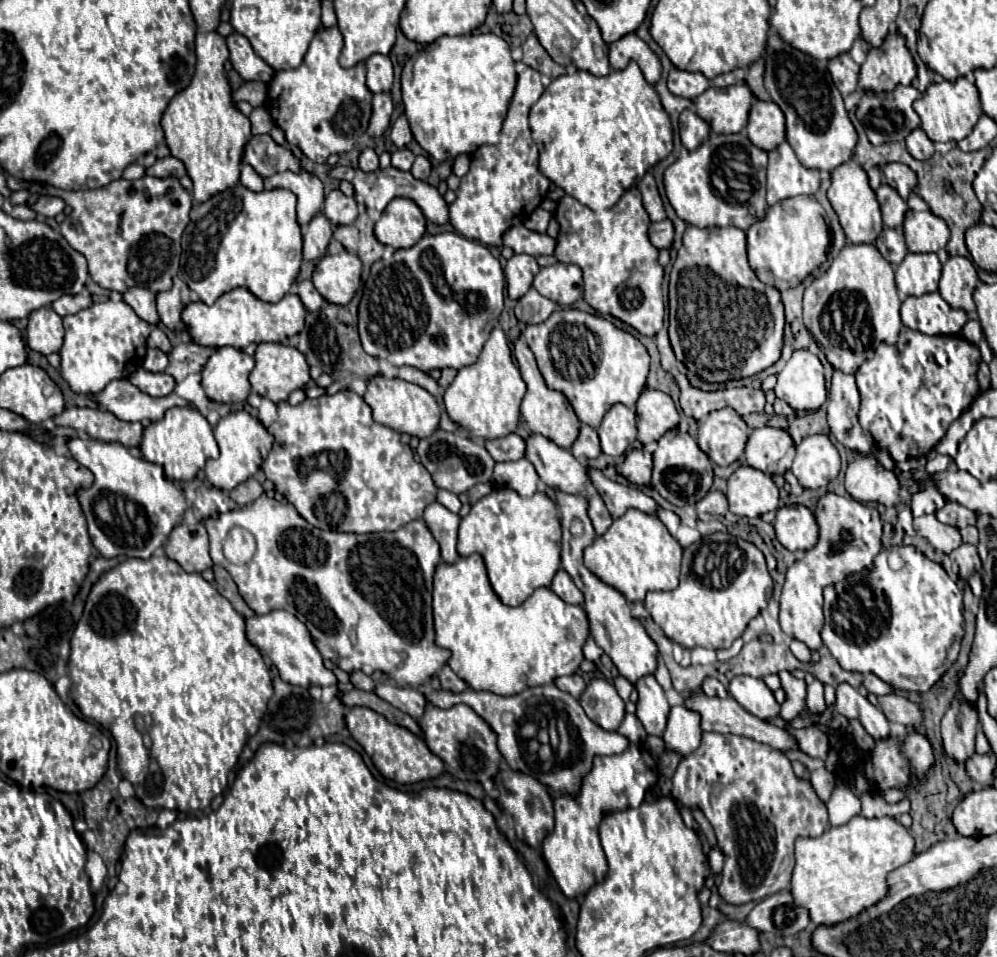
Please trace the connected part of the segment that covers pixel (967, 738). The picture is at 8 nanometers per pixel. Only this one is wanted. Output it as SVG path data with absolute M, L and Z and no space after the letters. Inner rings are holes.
M955 699L941 721L941 737L945 753L957 763L973 757L977 725L979 721L973 707Z

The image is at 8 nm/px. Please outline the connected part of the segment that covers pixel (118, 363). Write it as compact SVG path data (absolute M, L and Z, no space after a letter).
M101 301L75 315L63 317L65 343L61 355L61 375L77 395L97 395L109 381L125 379L143 365L147 351L147 337L153 327L137 317L137 313L123 301Z

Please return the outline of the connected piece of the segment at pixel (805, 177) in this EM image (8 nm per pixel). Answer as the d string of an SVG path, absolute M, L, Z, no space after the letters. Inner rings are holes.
M789 143L769 153L767 165L767 205L775 205L787 197L815 195L819 189L819 171L805 169Z

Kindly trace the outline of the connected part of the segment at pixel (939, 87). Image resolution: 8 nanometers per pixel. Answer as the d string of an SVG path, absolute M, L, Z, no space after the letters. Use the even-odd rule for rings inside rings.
M959 77L953 83L941 81L941 83L929 85L927 91L923 93L921 101L913 103L913 107L921 117L921 129L933 141L961 141L961 139L965 139L981 115L977 87L973 83L969 83L965 77Z

